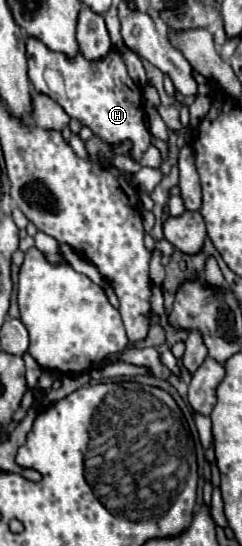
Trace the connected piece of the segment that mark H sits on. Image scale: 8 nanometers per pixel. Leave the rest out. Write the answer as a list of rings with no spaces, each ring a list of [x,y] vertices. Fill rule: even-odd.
[[[28,39],[26,57],[28,57],[28,77],[36,93],[44,93],[52,97],[72,119],[78,119],[82,127],[88,127],[106,145],[116,147],[124,141],[130,141],[132,161],[138,163],[142,159],[144,151],[150,145],[150,133],[144,125],[142,89],[126,73],[124,61],[116,49],[112,49],[102,61],[86,61],[82,55],[74,57],[74,61],[66,61],[66,57],[58,53],[50,53],[46,45],[42,45],[38,39]],[[46,71],[60,73],[64,85],[62,93],[54,93],[48,87]]]

